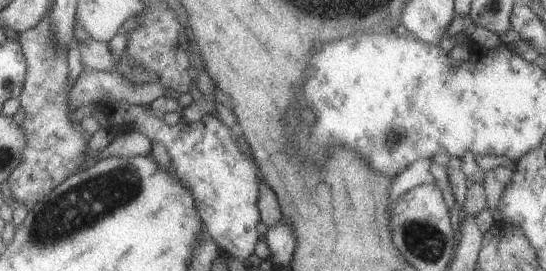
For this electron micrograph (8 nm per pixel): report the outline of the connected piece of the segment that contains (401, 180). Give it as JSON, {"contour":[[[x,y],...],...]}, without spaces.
{"contour":[[[428,158],[418,159],[407,165],[405,169],[391,179],[388,192],[388,210],[395,207],[394,202],[397,200],[397,197],[406,193],[409,189],[427,183],[435,184],[433,176],[429,173],[429,165],[431,165],[431,162],[433,162],[432,159]]]}

